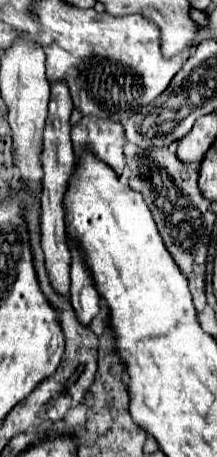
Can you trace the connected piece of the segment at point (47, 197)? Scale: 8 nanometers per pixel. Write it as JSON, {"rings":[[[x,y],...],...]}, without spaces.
{"rings":[[[62,82],[52,84],[52,96],[50,96],[48,118],[46,118],[46,128],[44,128],[44,148],[42,148],[42,170],[44,170],[44,178],[42,178],[42,248],[46,254],[46,268],[50,274],[50,282],[64,296],[68,296],[68,292],[70,292],[70,250],[66,246],[64,192],[68,188],[68,180],[76,166],[76,156],[72,150],[72,140],[70,140],[72,110],[74,110],[74,106],[72,106],[66,84],[62,84]]]}

